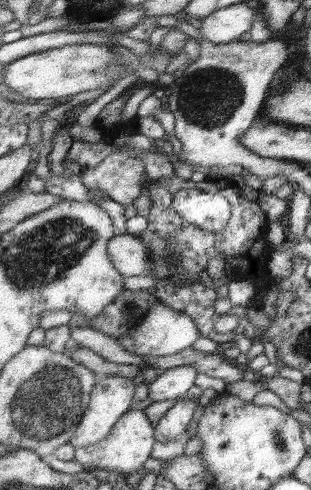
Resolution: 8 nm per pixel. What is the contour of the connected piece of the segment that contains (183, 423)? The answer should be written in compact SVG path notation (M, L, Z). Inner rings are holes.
M178 398L172 408L158 421L156 428L156 440L162 443L170 442L184 434L193 418L196 409L196 401Z

